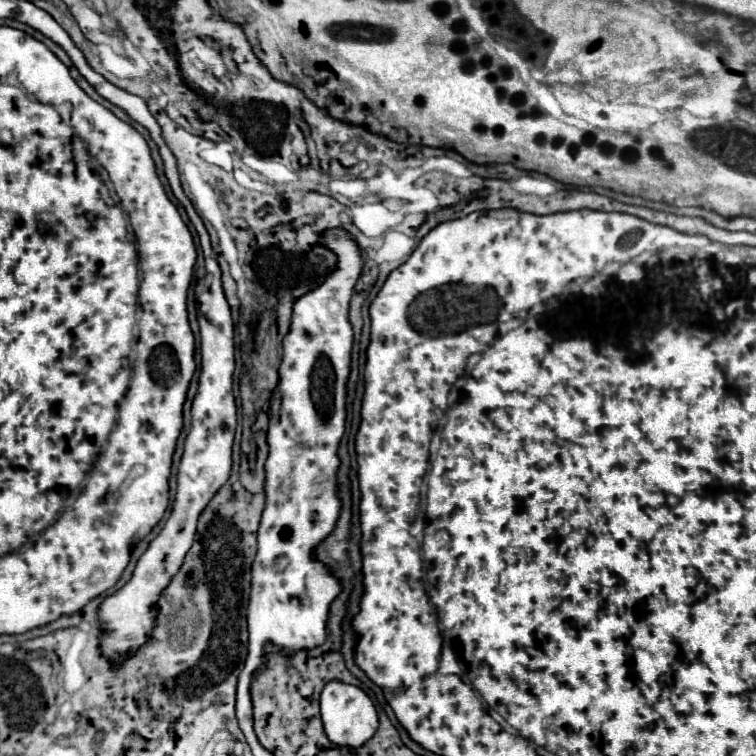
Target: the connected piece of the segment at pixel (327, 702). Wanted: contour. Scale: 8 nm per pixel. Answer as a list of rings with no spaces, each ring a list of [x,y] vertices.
[[[330,681],[324,687],[320,697],[320,717],[324,733],[340,747],[362,747],[372,737],[372,731],[378,729],[378,715],[370,697],[360,687],[346,685],[341,681]]]

